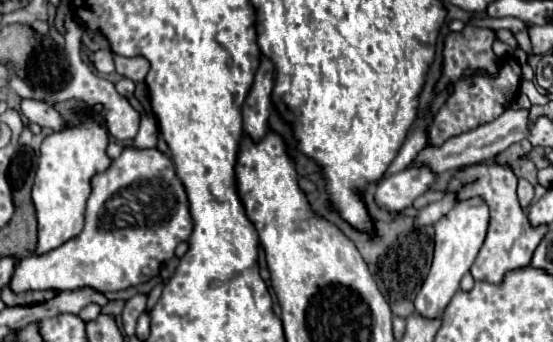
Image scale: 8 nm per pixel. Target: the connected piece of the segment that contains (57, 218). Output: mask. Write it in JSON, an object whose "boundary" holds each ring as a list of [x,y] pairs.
{"boundary":[[[102,105],[78,107],[74,109],[74,115],[78,117],[76,123],[50,133],[40,145],[40,161],[32,189],[32,201],[38,215],[36,253],[56,249],[82,231],[84,209],[90,197],[90,179],[96,173],[104,173],[112,165],[112,159],[106,153],[108,131],[104,125]]]}

